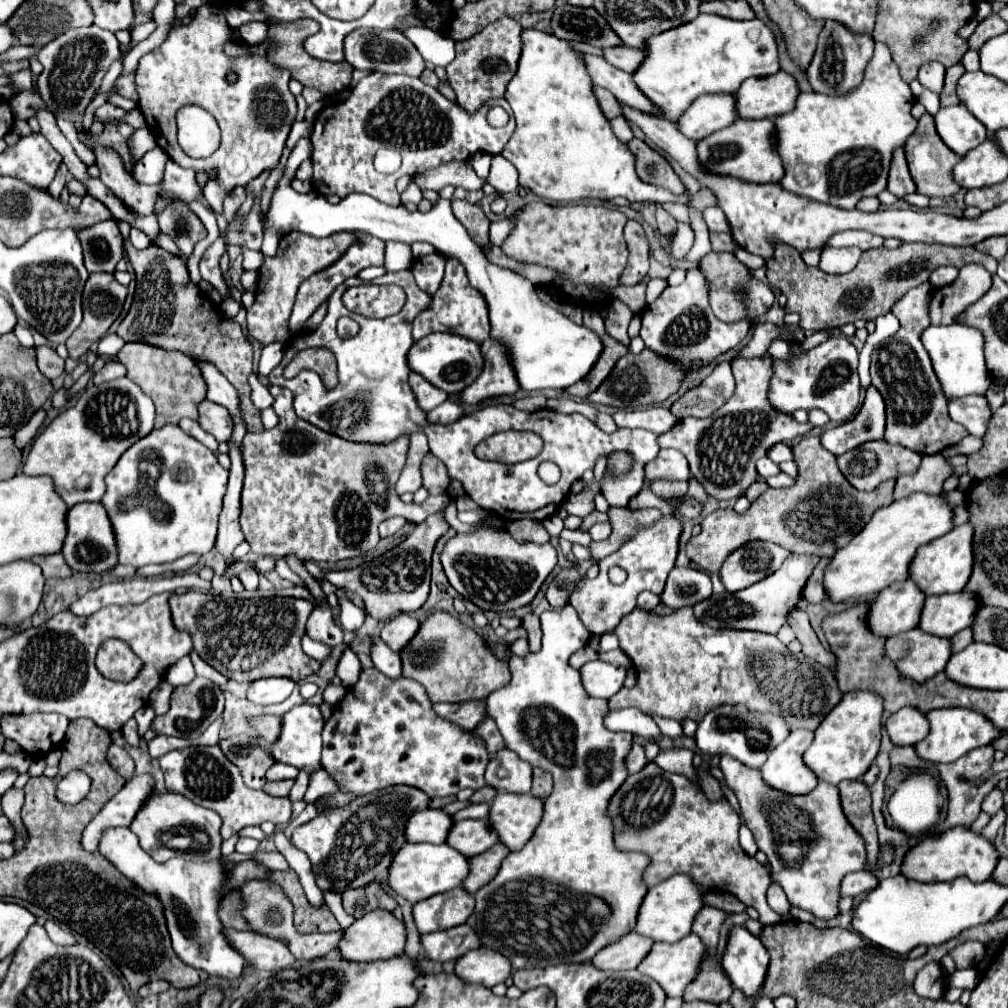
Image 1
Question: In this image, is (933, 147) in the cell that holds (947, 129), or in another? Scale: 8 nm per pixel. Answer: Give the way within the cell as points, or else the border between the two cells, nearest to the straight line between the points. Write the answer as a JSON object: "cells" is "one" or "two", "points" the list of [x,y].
{"cells":"two","points":[[934,115],[935,128],[941,140],[957,156],[962,157]]}

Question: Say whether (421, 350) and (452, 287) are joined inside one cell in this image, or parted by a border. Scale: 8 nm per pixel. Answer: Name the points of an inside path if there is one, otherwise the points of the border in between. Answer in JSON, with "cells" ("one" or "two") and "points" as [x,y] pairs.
{"cells":"two","points":[[417,340],[429,334],[448,332],[474,340],[480,345]]}

